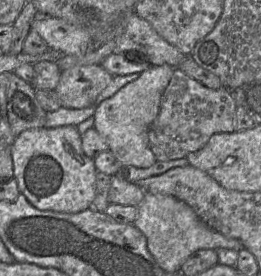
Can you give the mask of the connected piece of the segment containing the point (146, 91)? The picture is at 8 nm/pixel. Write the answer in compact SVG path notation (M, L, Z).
M151 65L140 74L137 80L126 84L96 108L94 128L105 138L109 151L122 167L149 168L155 164L156 158L149 147L148 133L159 113L162 95L171 80L174 69L169 65Z

